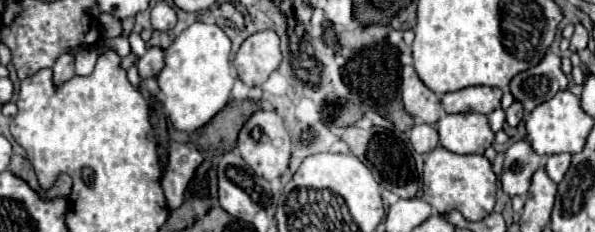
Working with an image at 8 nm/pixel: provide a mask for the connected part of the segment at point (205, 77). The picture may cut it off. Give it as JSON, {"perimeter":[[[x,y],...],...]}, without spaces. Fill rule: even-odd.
{"perimeter":[[[199,21],[189,25],[165,49],[165,67],[157,75],[157,83],[165,95],[165,111],[179,131],[193,133],[227,105],[231,87],[235,83],[229,55],[229,37],[217,25]]]}

